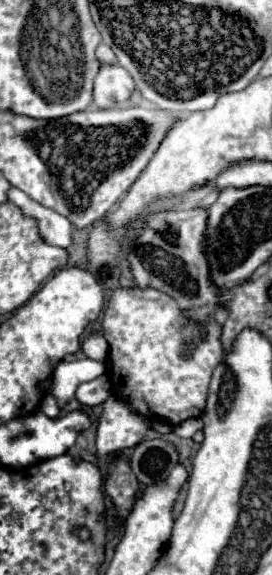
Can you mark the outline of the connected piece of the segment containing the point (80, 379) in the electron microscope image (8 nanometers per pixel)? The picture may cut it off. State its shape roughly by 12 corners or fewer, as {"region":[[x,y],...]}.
{"region":[[75,359],[53,371],[53,397],[63,407],[75,389],[105,373],[103,361]]}

